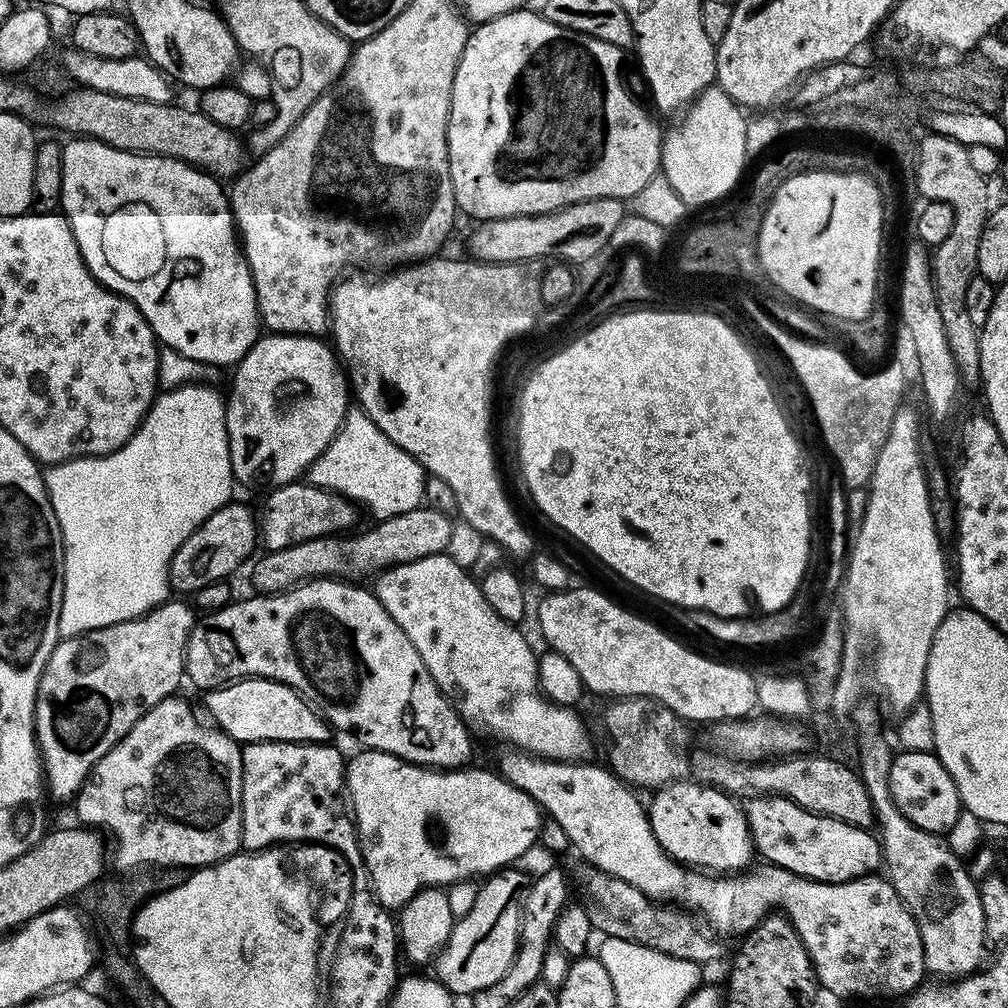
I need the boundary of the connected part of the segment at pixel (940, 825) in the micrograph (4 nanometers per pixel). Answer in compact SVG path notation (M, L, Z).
M901 751L893 759L890 770L890 794L902 810L902 814L914 826L918 826L927 832L946 834L958 822L962 811L958 786L954 786L954 778L942 766L935 751L931 752L905 752Z

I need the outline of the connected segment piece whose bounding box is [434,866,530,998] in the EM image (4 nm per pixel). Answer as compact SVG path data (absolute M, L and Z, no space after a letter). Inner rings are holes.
M509 866L491 873L479 885L477 898L470 912L453 923L448 945L440 951L434 961L435 979L439 980L453 997L471 998L477 992L494 986L494 982L498 982L504 977L506 970L510 970L516 957L516 947L520 945L520 915L524 912L524 895L528 893L529 883L530 877L526 873L520 872L516 866Z

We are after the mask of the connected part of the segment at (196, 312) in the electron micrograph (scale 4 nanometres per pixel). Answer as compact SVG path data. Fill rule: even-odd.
M88 137L69 141L61 147L60 208L92 276L131 301L165 347L217 368L238 364L259 339L261 322L253 276L238 243L232 210L221 183L183 160L120 151Z

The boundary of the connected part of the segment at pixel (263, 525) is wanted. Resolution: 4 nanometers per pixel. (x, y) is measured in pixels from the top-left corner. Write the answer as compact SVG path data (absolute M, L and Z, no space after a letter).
M297 482L272 488L269 493L264 500L264 509L258 512L258 536L267 551L293 548L296 544L310 542L319 536L344 534L357 527L357 505L339 492L318 488L307 482Z

